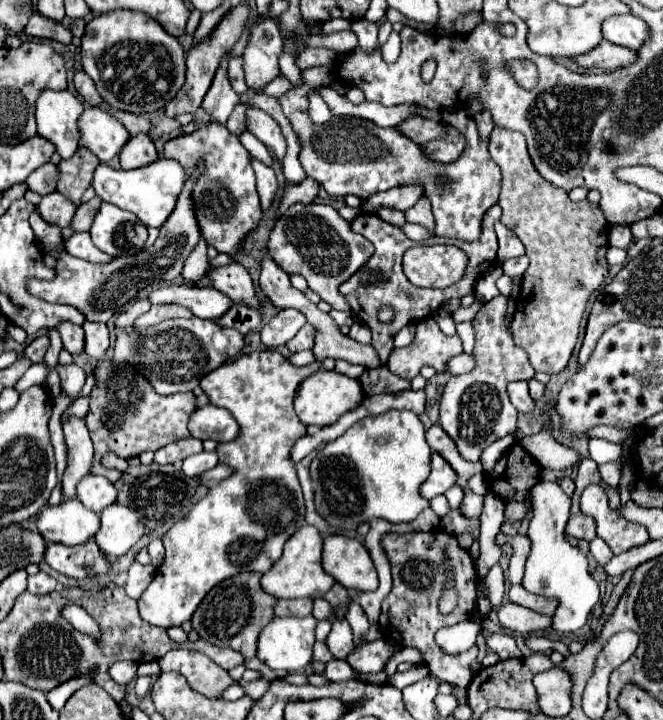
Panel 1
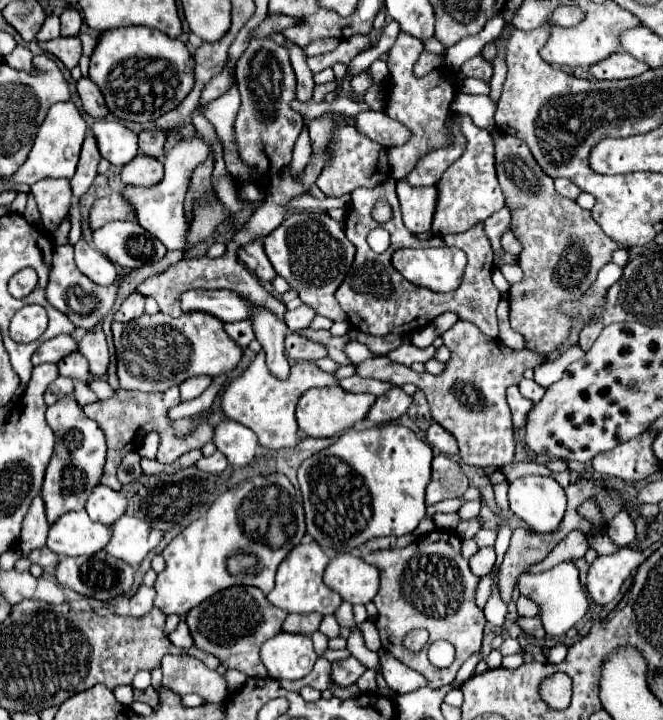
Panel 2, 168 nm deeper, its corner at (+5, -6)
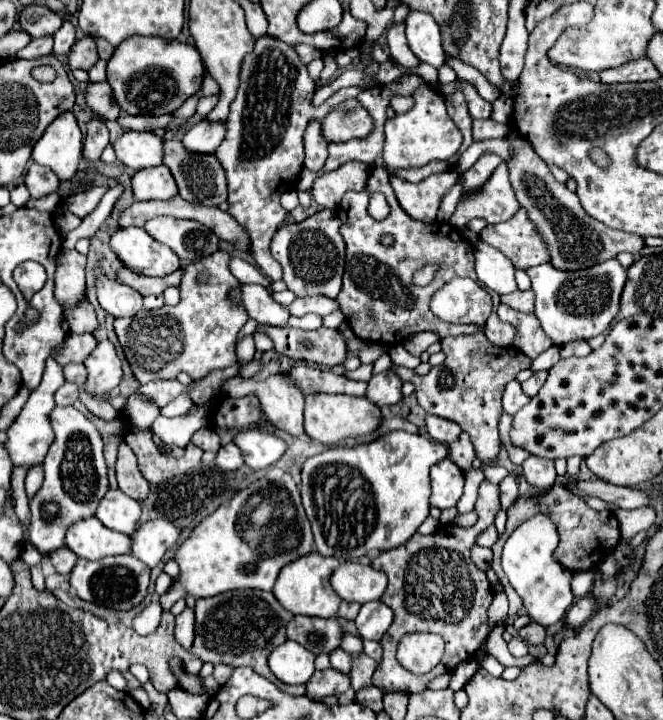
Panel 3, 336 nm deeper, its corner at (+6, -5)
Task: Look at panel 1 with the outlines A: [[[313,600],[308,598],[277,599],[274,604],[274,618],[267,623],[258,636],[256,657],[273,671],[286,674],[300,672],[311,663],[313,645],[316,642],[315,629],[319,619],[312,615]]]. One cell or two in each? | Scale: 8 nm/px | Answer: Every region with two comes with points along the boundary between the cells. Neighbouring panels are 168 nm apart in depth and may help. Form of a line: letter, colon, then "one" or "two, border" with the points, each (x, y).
A: two, border (311, 614), (304, 616), (274, 616)

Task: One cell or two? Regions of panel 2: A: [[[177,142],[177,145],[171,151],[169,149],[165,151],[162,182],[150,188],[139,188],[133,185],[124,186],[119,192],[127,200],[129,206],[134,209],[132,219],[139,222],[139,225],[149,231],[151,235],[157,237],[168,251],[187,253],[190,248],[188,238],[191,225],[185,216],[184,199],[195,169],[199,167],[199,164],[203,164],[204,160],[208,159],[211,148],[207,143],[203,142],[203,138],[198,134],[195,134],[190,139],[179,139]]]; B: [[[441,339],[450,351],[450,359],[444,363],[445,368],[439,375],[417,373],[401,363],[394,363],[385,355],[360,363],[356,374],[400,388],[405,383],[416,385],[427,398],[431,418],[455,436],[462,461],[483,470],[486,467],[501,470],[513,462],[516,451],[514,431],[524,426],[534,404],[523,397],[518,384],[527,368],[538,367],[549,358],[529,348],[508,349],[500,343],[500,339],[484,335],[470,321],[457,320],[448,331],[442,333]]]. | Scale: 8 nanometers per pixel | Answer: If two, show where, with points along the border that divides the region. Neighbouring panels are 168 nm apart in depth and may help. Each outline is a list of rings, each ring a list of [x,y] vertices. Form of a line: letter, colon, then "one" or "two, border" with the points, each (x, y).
A: one
B: two, border (517, 385), (512, 384), (505, 391), (505, 399), (510, 410), (512, 427), (515, 430)

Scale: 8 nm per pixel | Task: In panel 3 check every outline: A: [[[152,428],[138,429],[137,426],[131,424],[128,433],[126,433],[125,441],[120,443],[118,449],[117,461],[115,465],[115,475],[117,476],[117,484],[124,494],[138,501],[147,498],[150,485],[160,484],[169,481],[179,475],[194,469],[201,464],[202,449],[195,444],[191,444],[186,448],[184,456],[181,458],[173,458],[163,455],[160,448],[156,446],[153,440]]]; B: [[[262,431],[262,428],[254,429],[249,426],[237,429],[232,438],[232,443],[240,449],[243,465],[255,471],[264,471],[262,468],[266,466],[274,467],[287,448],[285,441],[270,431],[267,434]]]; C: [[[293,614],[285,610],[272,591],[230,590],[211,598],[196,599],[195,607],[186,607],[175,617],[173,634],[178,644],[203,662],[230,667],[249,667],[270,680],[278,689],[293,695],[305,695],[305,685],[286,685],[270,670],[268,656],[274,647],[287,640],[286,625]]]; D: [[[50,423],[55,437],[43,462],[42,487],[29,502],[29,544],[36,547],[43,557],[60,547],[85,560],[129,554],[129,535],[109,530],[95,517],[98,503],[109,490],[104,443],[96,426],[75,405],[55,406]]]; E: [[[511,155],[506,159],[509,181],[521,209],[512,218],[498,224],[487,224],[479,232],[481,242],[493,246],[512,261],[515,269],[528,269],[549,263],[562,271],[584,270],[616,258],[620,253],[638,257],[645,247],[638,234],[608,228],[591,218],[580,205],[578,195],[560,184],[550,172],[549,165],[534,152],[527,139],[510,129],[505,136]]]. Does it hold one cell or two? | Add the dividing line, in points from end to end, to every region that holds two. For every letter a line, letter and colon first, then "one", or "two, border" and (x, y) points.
A: two, border (125, 441), (135, 455), (140, 473), (151, 484)
B: one
C: two, border (193, 609), (194, 637), (191, 650)
D: two, border (94, 516), (83, 517), (73, 521), (65, 529), (63, 546)
E: two, border (521, 209), (526, 212), (535, 232), (546, 246), (549, 262)

